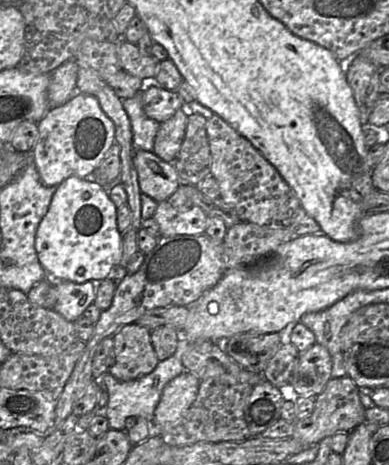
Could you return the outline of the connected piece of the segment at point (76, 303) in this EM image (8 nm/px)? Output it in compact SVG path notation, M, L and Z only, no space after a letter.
M49 274L45 280L56 286L58 296L53 310L70 322L75 322L82 316L84 310L94 303L96 289L88 281L76 284L53 279Z

